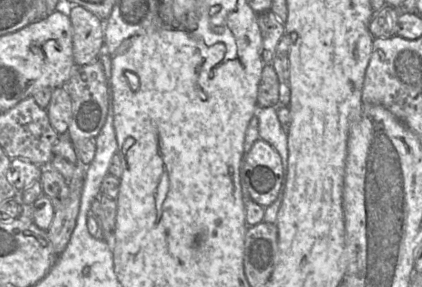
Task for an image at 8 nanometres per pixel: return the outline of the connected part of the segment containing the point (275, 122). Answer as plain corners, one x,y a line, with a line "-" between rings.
276,107
256,108
255,116
258,119
259,138
269,143
279,154
284,178
288,176
288,148
287,134
281,128

